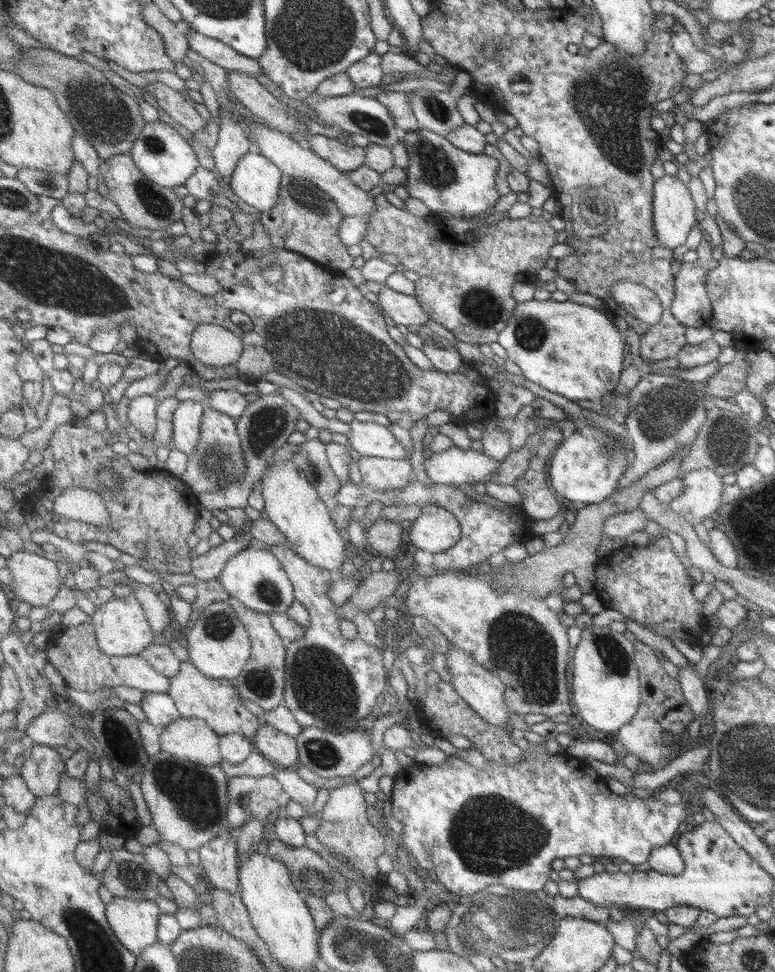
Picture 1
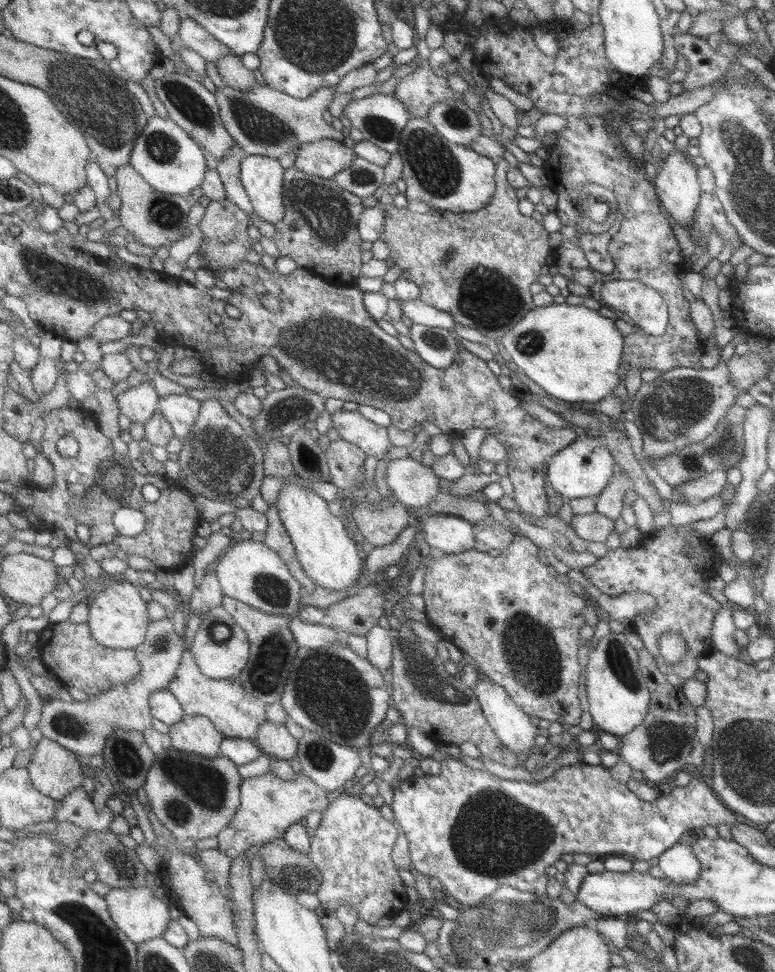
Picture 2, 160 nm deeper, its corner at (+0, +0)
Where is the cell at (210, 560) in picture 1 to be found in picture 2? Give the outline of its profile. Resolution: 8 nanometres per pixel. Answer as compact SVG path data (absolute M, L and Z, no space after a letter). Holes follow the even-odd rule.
M205 571L202 583L191 595L189 609L191 613L205 617L214 608L222 606L225 594L216 571Z

